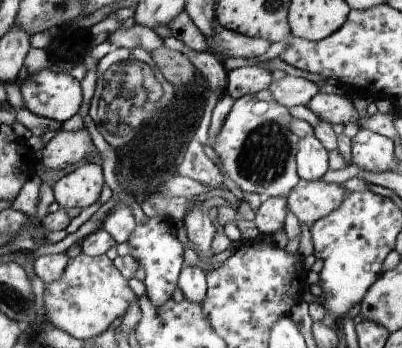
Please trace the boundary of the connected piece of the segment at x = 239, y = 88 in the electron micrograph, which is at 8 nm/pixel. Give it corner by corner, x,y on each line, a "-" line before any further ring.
259,64
243,66
227,72
224,92
233,98
239,98
262,92
272,82
272,73

